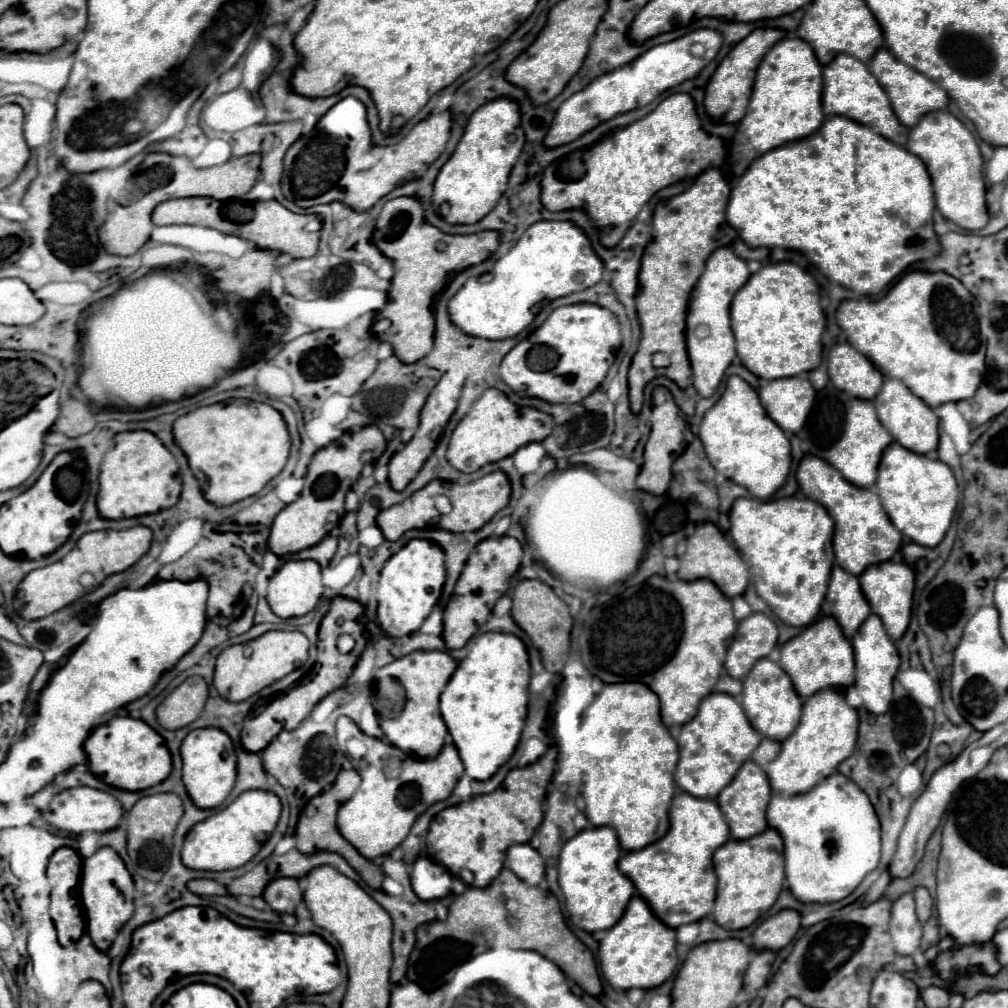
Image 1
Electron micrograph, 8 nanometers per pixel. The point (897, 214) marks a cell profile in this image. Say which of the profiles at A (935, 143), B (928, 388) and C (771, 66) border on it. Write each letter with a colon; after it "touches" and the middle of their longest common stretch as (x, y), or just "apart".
A: touches (928, 175)
B: touches (899, 276)
C: touches (783, 144)

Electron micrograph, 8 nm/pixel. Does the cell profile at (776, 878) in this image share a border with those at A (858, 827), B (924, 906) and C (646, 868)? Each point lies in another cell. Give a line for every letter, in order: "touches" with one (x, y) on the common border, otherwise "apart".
A: touches (783, 853)
B: apart
C: touches (713, 866)

